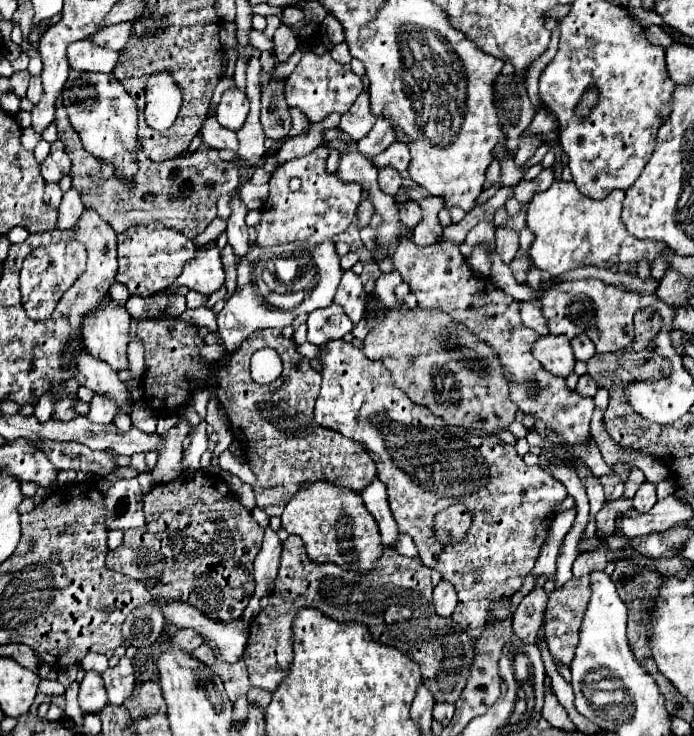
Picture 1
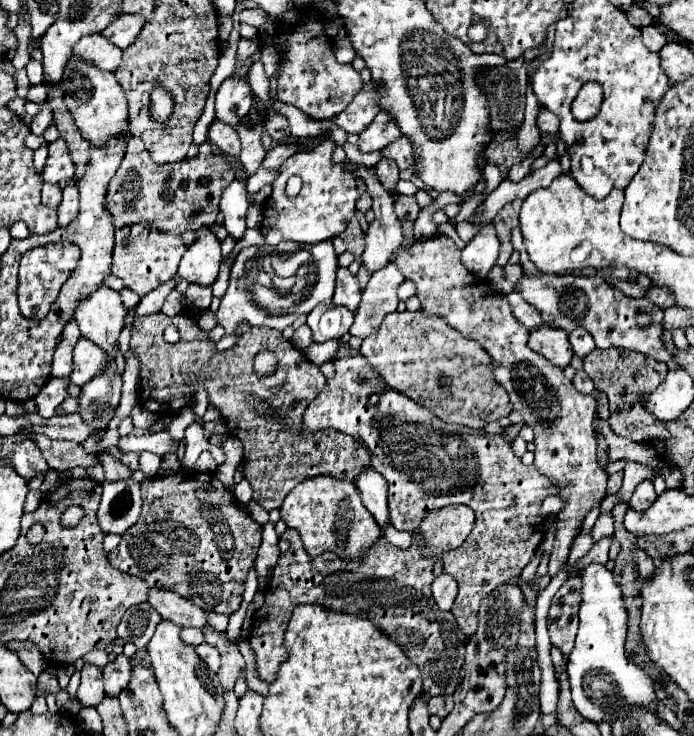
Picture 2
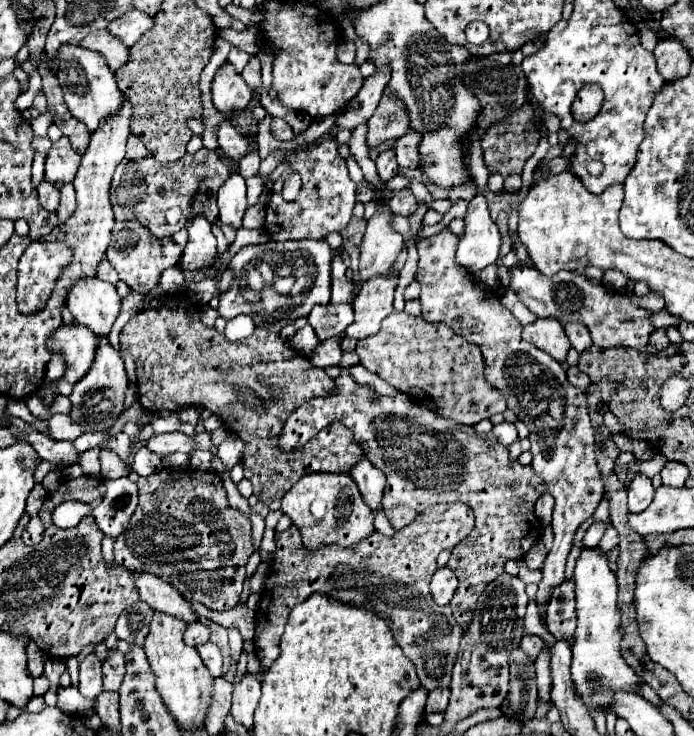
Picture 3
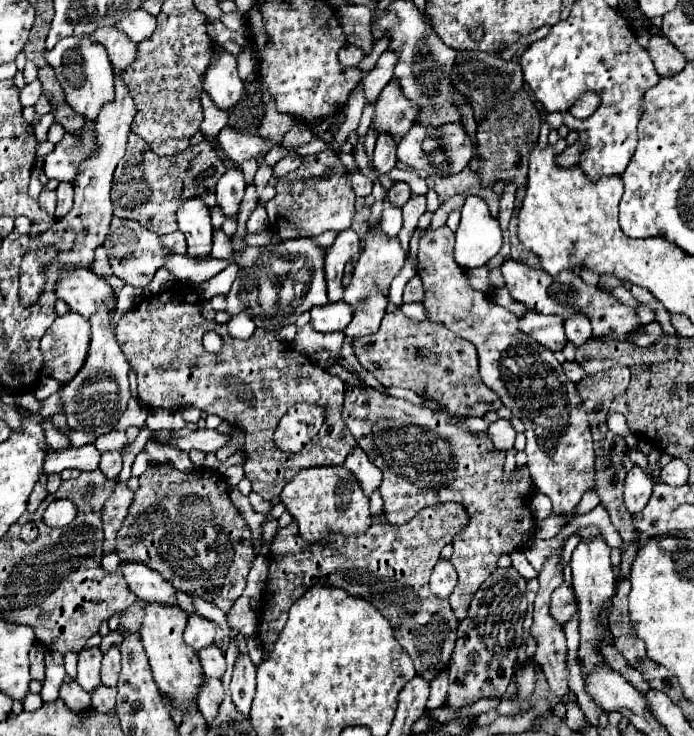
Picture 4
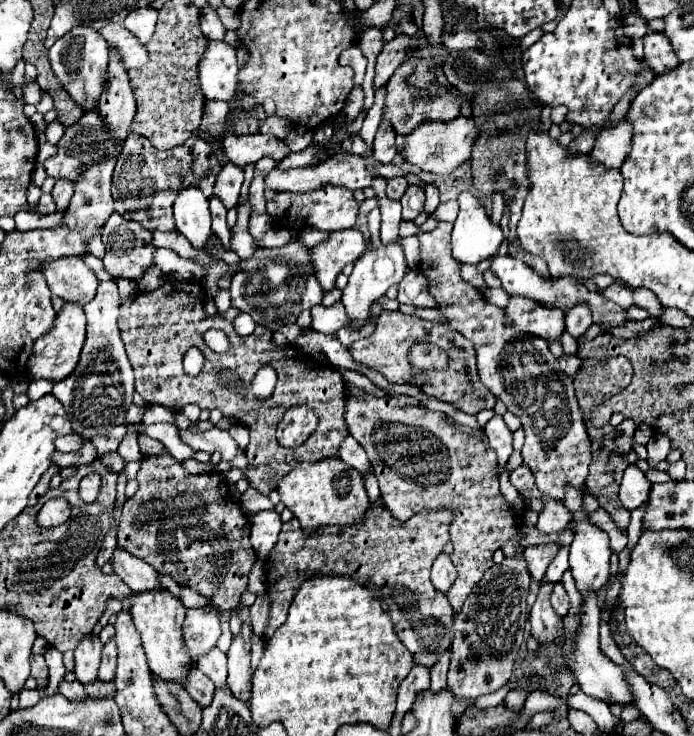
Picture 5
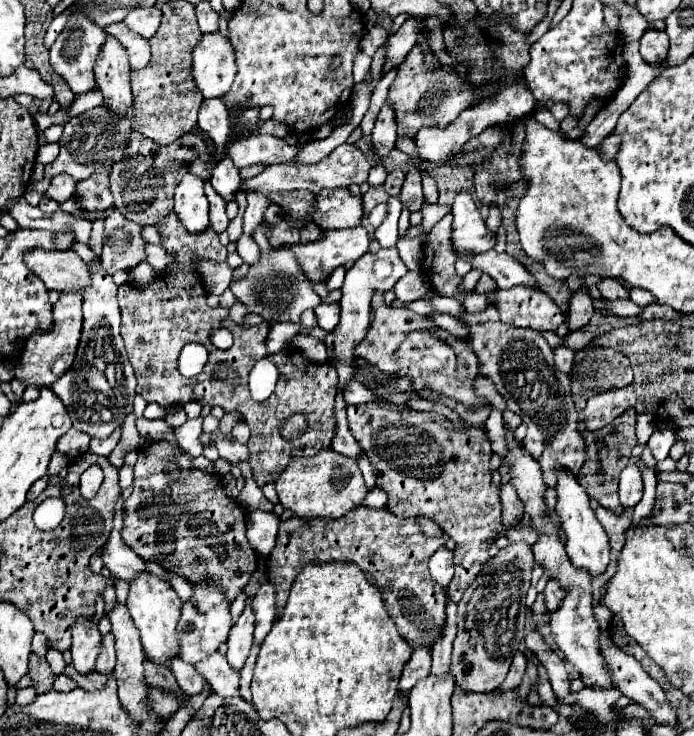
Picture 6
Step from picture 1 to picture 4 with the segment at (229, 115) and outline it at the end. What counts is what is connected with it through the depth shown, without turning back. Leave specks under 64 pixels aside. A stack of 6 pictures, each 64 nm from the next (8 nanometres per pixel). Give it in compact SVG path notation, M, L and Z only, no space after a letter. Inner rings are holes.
M214 50L214 58L204 72L204 90L222 110L244 98L244 84L236 70L236 58L228 50Z

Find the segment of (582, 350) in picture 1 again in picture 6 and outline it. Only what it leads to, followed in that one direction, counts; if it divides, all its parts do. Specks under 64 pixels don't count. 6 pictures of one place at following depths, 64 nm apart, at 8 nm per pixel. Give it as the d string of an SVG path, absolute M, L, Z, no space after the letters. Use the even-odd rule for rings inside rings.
M580 288L572 294L570 300L570 314L568 314L568 328L576 330L582 328L590 322L594 314L594 298L590 296L590 292L586 288Z

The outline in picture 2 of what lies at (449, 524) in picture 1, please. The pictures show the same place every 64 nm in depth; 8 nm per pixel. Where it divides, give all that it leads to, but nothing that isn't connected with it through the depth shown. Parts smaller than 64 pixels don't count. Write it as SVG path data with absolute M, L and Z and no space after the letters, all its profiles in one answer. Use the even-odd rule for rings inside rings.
M464 504L444 506L428 512L416 534L412 534L410 548L396 548L386 542L384 536L378 538L364 554L356 560L356 564L348 564L344 558L334 552L324 552L320 556L310 556L296 530L288 528L280 536L280 558L272 572L270 584L264 592L264 604L254 612L252 630L250 630L250 646L256 652L258 674L266 682L272 682L276 676L276 668L280 660L284 660L284 628L288 626L290 614L298 604L318 602L326 608L340 612L354 612L364 618L374 620L402 650L404 654L424 672L428 672L428 664L440 662L440 680L422 680L424 694L452 694L456 688L458 672L464 664L464 644L466 636L460 632L452 612L444 612L436 608L436 602L430 594L430 584L434 580L434 562L438 554L458 548L470 530L474 528L474 512ZM422 550L434 552L432 556L424 556ZM378 556L378 558L376 558Z

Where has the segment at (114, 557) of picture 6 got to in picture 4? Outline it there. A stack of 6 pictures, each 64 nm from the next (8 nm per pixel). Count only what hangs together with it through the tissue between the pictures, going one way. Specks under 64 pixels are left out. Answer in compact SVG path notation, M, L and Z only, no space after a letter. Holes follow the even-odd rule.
M120 562L120 572L124 574L124 580L128 582L130 590L140 598L140 600L170 600L170 604L176 604L176 590L172 584L168 584L156 570L148 568L146 564L140 562Z

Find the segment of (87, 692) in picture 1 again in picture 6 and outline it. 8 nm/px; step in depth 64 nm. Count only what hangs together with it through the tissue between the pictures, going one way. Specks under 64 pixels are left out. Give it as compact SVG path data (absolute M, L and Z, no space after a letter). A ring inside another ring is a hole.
M78 616L72 626L72 664L78 672L92 672L100 652L102 634L88 616Z

